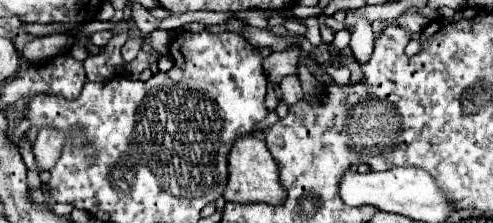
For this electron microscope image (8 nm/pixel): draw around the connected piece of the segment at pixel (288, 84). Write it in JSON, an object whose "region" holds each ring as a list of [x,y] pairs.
{"region":[[[293,74],[293,76],[285,76],[283,82],[279,84],[281,92],[283,92],[283,102],[287,106],[293,106],[297,104],[301,98],[303,98],[303,90],[301,90],[301,82],[299,78]]]}

